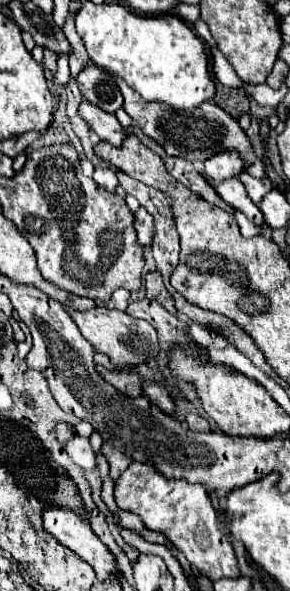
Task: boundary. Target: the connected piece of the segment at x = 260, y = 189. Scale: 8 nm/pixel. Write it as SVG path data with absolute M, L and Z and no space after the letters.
M242 172L242 176L238 176L238 178L240 178L240 182L244 184L250 200L252 200L254 204L258 204L258 202L272 190L272 182L270 182L270 180L260 180L260 178L254 178L254 176L246 174L246 172Z

